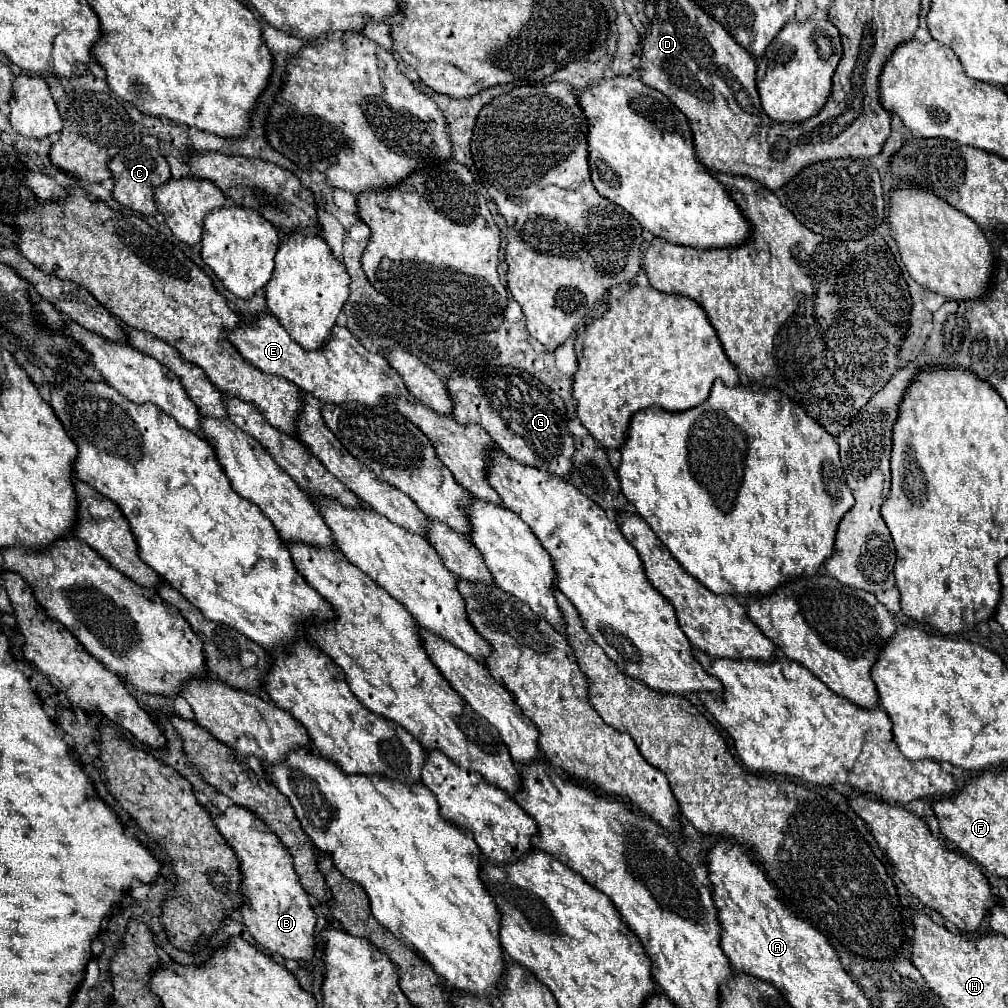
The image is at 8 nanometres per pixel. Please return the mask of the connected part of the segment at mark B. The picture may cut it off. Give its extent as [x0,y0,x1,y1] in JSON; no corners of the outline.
[217,805,317,963]

